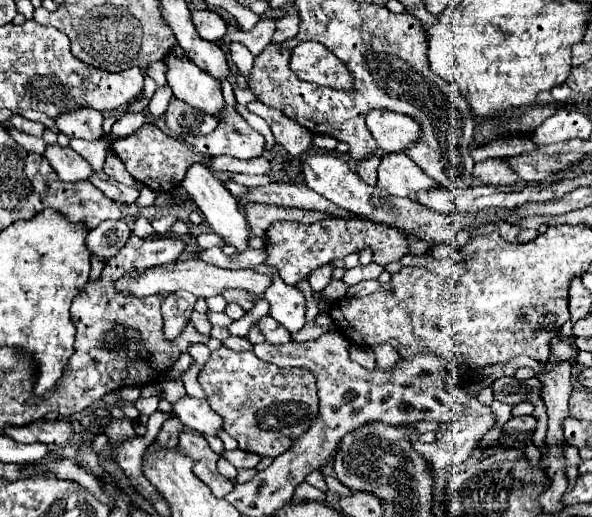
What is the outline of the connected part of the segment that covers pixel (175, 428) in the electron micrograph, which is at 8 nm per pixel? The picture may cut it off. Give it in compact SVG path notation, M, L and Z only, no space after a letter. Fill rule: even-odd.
M174 417L174 419L168 419L164 425L162 425L162 429L160 429L160 433L158 433L158 437L156 437L156 441L152 443L152 447L148 449L148 451L160 451L160 449L176 449L176 445L178 445L178 433L180 431L186 431L186 427Z

